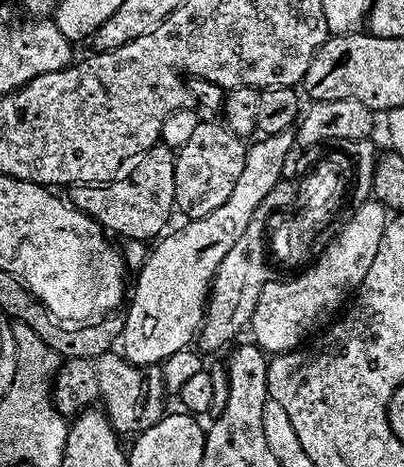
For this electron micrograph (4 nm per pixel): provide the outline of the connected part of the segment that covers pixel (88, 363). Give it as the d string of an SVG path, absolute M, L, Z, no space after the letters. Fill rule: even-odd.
M116 350L94 358L65 359L52 381L52 402L61 416L72 418L86 408L99 405L118 434L139 434L157 424L166 414L164 396L164 374L159 367L152 366L145 371Z

